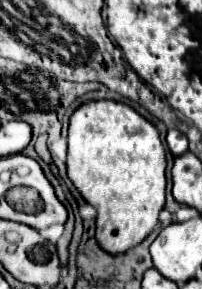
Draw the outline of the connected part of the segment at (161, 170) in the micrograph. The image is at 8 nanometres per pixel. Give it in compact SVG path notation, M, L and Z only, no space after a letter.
M98 100L72 114L68 142L68 178L82 198L96 208L98 246L110 256L126 254L150 234L164 208L166 158L158 130L130 106Z

